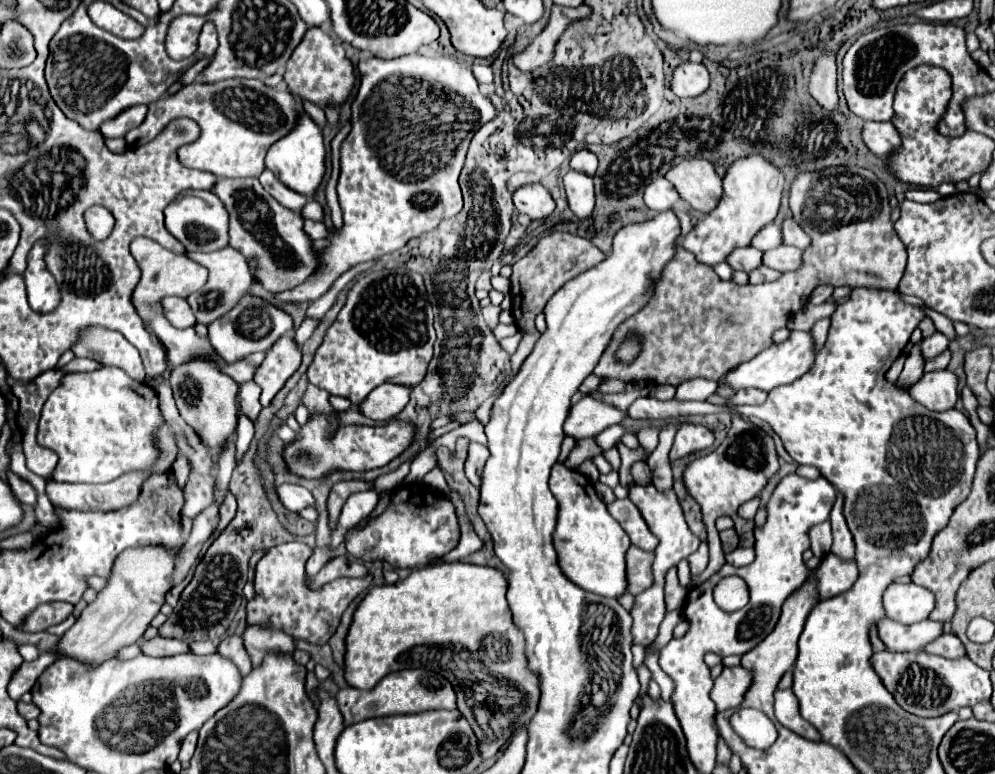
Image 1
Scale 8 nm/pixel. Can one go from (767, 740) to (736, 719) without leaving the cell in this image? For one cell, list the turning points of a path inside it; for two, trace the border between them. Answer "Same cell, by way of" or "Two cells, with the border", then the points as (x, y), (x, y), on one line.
Same cell, by way of (748, 725)

